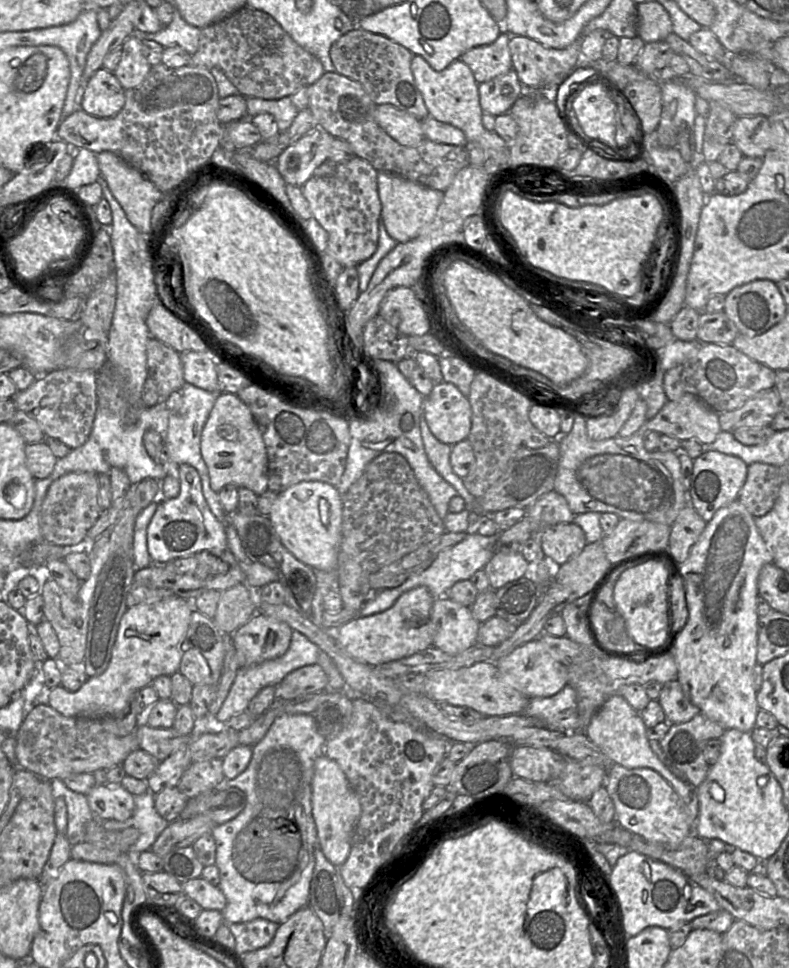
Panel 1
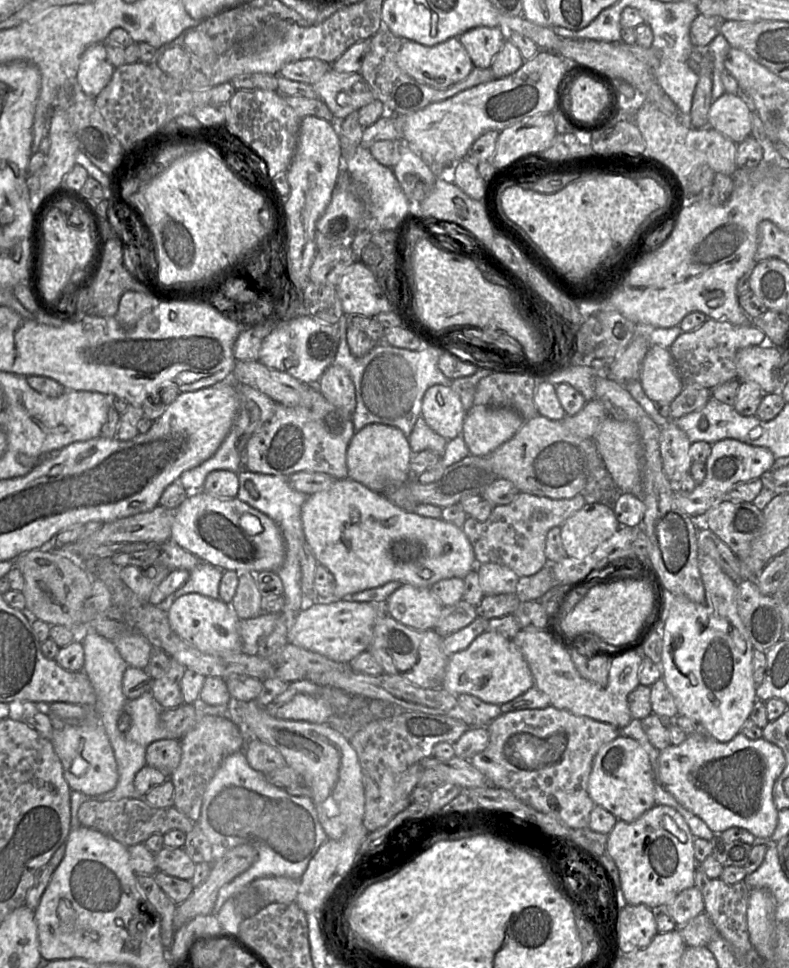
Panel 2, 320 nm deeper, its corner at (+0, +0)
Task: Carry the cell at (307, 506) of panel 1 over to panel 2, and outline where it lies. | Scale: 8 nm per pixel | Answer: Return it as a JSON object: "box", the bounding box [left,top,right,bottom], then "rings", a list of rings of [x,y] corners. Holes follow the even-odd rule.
{"box":[301,477,477,604],"rings":[[[349,477],[337,479],[328,488],[309,495],[301,509],[301,522],[306,541],[318,564],[323,565],[335,579],[335,590],[330,596],[318,598],[314,591],[313,601],[306,600],[306,604],[333,603],[391,581],[430,588],[442,579],[463,579],[477,566],[473,547],[461,527],[441,518],[427,518],[407,512],[386,496],[369,490]]]}

